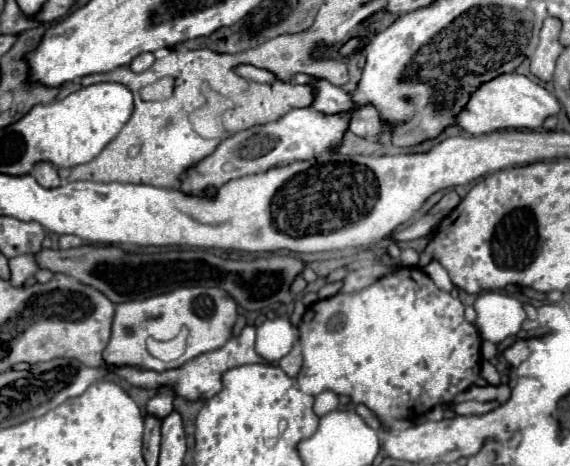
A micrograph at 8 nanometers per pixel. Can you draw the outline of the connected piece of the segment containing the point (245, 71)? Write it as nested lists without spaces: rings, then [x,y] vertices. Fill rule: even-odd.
[[[240,65],[236,67],[236,73],[240,77],[246,77],[250,81],[258,81],[258,83],[272,83],[274,81],[274,75],[270,71],[264,71],[264,69],[256,69],[252,65]]]

